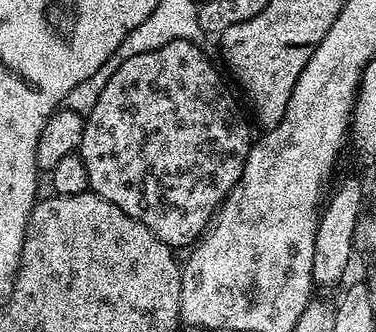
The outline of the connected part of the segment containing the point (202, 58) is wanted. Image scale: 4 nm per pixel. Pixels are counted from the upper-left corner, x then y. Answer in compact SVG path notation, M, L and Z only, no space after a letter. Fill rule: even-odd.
M191 41L166 43L166 47L158 47L154 51L134 55L134 59L126 59L122 63L122 67L112 69L109 72L108 82L101 87L100 94L97 95L96 102L92 105L92 110L84 117L82 143L78 150L82 163L86 163L89 190L98 194L102 199L114 203L114 207L122 207L122 211L126 211L126 215L141 221L147 229L154 231L154 235L158 235L158 239L162 239L162 243L173 247L188 244L191 246L204 236L206 230L213 224L224 200L228 198L233 187L240 183L240 176L246 167L248 152L252 150L254 140L253 134L248 134L248 121L244 118L239 103L232 98L232 93L228 90L227 83L224 82L225 74L223 72L220 74L212 66L211 59L200 48L199 44Z

